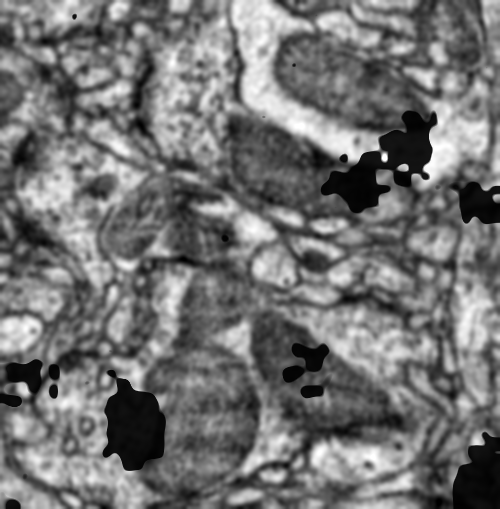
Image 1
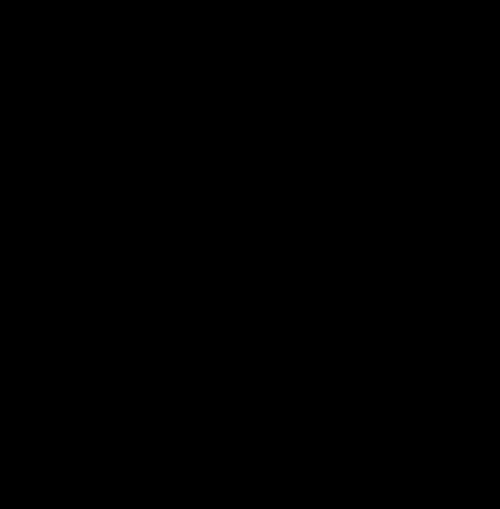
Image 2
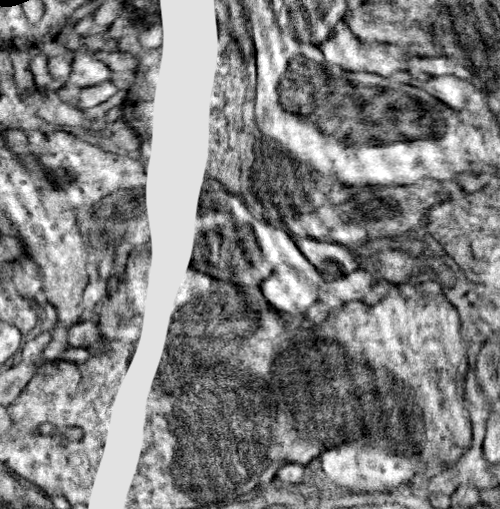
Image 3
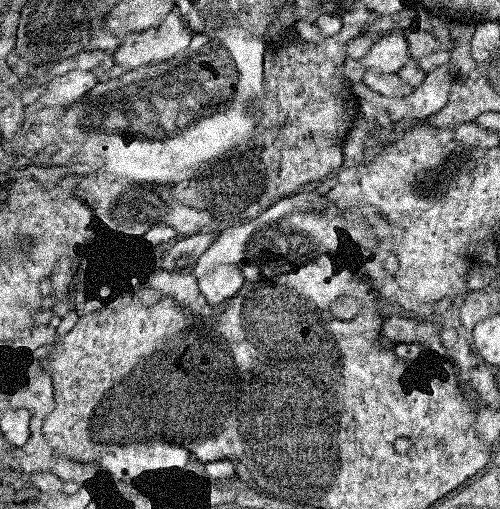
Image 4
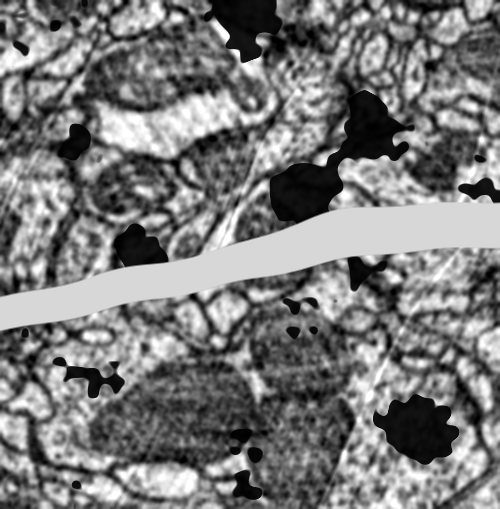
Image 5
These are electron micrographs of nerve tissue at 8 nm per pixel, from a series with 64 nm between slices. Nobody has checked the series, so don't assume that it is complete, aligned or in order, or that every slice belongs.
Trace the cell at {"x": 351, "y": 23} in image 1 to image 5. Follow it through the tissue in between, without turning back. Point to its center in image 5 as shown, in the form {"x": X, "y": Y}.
{"x": 145, "y": 11}

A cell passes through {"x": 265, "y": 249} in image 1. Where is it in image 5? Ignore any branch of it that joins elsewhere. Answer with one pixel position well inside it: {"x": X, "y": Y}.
{"x": 224, "y": 313}

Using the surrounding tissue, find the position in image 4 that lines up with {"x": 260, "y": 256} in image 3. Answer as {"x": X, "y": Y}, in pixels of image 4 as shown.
{"x": 246, "y": 250}

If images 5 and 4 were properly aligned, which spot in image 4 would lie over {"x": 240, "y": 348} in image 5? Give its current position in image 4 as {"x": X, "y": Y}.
{"x": 228, "y": 321}

